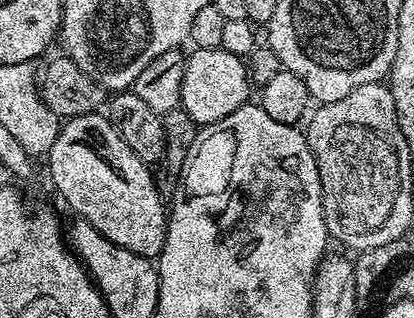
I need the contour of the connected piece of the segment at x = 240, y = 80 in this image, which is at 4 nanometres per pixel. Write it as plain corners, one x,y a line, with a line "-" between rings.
221,48
216,50
195,49
186,60
184,80
182,81
181,109
192,116
199,127
224,120
224,116
232,116
236,108
247,105
246,98
252,91
249,74
246,73
246,63
239,55

